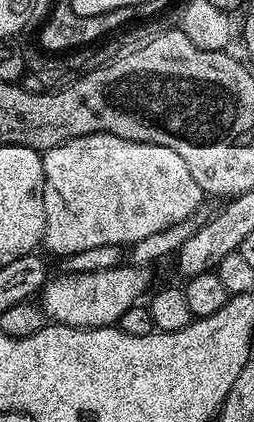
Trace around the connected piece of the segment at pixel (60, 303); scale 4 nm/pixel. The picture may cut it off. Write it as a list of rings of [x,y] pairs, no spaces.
[[[124,263],[108,271],[66,273],[61,275],[62,277],[51,276],[40,290],[40,304],[47,318],[56,325],[67,325],[77,329],[114,327],[117,326],[120,315],[128,311],[128,307],[139,304],[147,296],[150,271],[146,267]]]

